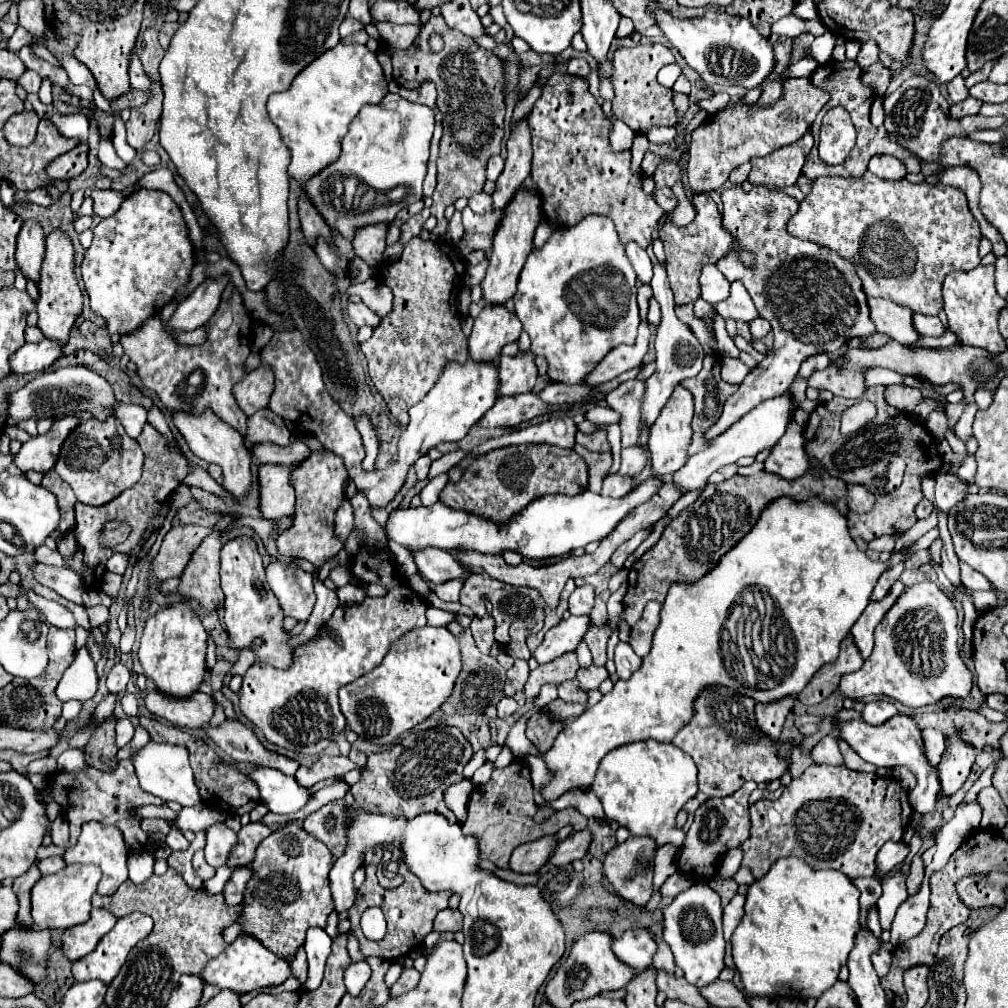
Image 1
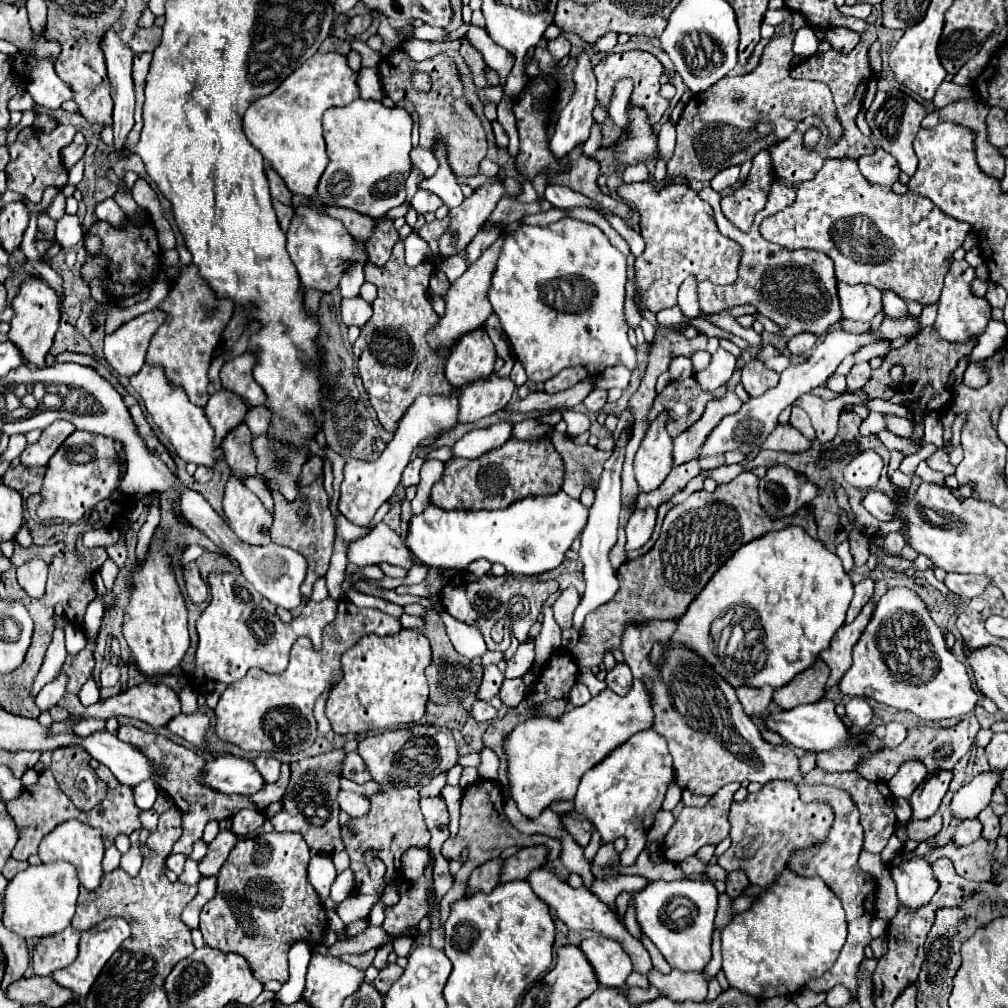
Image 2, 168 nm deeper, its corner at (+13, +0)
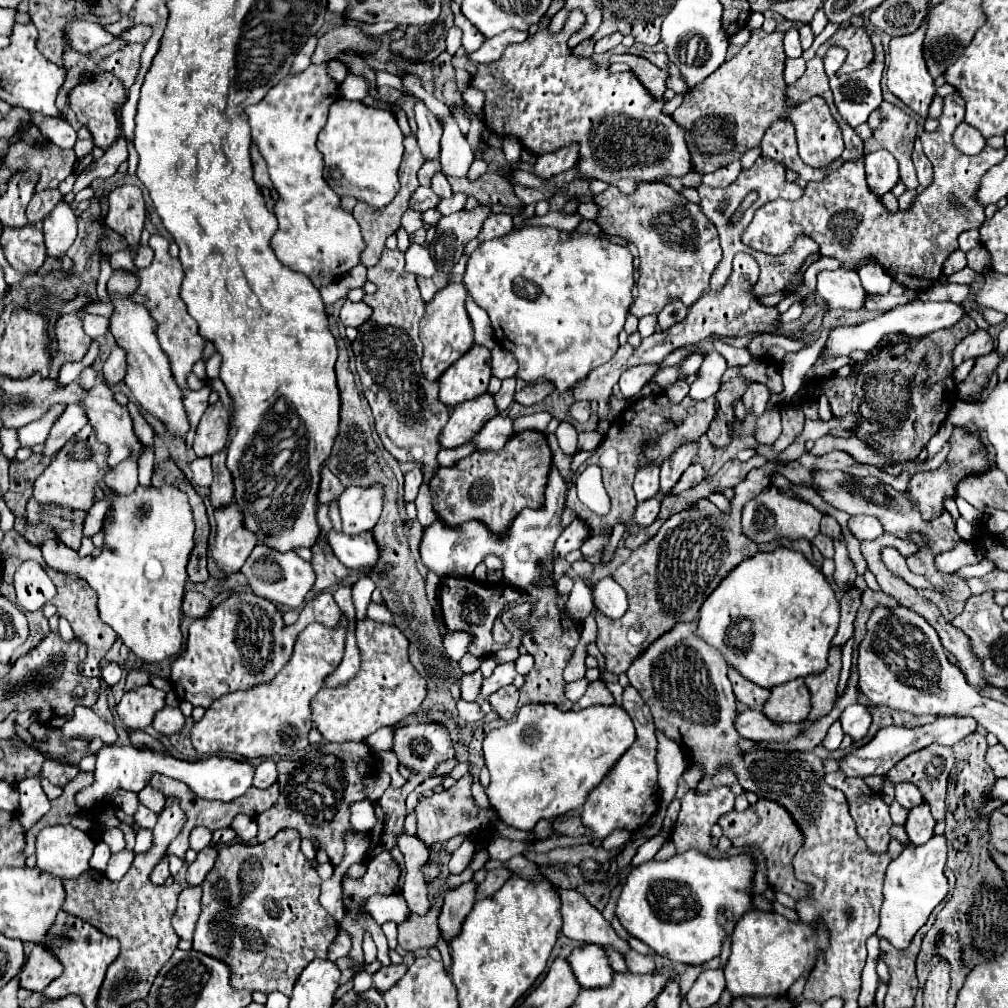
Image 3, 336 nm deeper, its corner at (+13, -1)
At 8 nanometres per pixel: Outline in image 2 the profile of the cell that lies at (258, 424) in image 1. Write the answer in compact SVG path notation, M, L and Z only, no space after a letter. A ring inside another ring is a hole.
M240 423L236 429L232 429L224 441L222 441L222 449L224 449L224 457L232 469L232 473L236 477L242 475L254 475L256 473L256 457L254 457L254 449L250 449L250 441L254 439L252 431L248 429L246 423Z

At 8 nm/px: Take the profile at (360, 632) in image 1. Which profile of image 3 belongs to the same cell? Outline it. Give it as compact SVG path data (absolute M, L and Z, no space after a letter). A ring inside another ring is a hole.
M346 618L340 628L326 628L310 624L298 636L290 662L270 682L256 686L248 692L226 694L206 710L204 718L190 730L190 740L200 754L238 754L242 758L270 758L290 756L308 746L310 722L310 698L322 688L324 678L336 670L344 654Z

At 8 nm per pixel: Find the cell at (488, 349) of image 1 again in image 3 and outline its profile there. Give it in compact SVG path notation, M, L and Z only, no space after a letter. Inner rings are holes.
M474 344L440 376L438 398L450 408L474 400L486 392L490 376L490 350Z

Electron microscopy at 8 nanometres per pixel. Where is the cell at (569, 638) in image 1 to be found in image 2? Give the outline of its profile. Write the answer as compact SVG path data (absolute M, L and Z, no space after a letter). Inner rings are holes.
M534 639L532 641L524 641L520 643L518 651L514 653L514 657L508 661L508 667L504 671L504 675L510 679L510 677L522 677L526 671L530 671L530 667L534 665L534 657L536 657L536 651L534 651Z

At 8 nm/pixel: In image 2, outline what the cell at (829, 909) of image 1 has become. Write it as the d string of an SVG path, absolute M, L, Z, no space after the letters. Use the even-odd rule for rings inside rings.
M788 867L770 883L770 887L756 895L752 907L744 913L732 917L732 921L722 931L722 969L730 987L752 995L756 999L770 997L794 997L806 987L806 981L826 973L846 941L846 915L836 893L826 887L824 881L816 877L798 877Z

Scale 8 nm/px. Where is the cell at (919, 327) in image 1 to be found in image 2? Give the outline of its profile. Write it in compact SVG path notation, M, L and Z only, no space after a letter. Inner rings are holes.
M886 291L884 297L882 297L882 303L884 303L884 313L888 317L908 317L908 307L906 303L892 291Z

